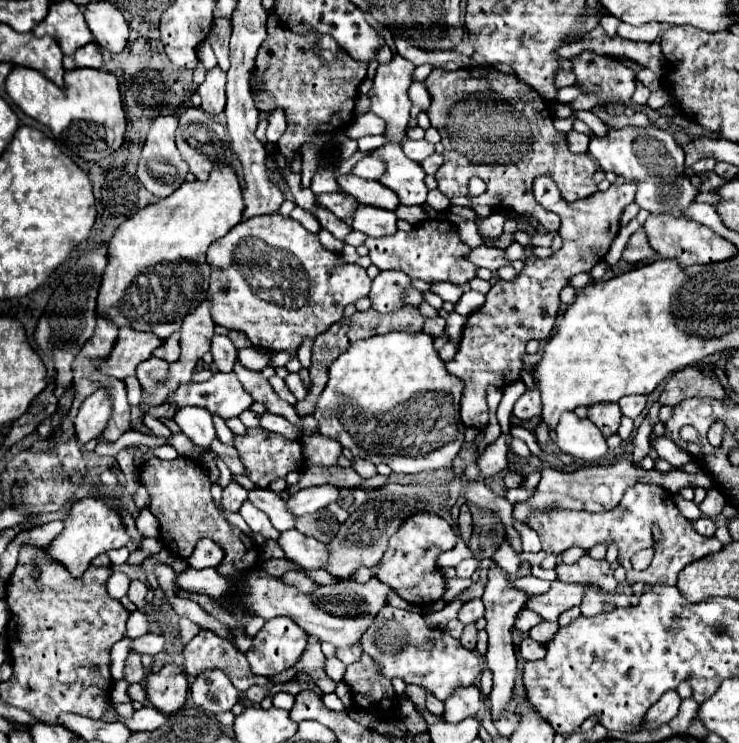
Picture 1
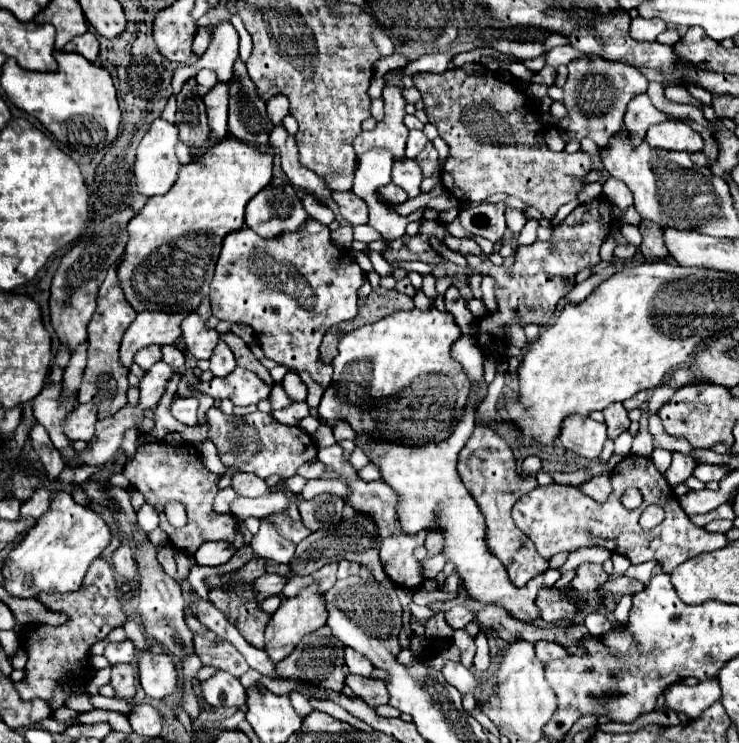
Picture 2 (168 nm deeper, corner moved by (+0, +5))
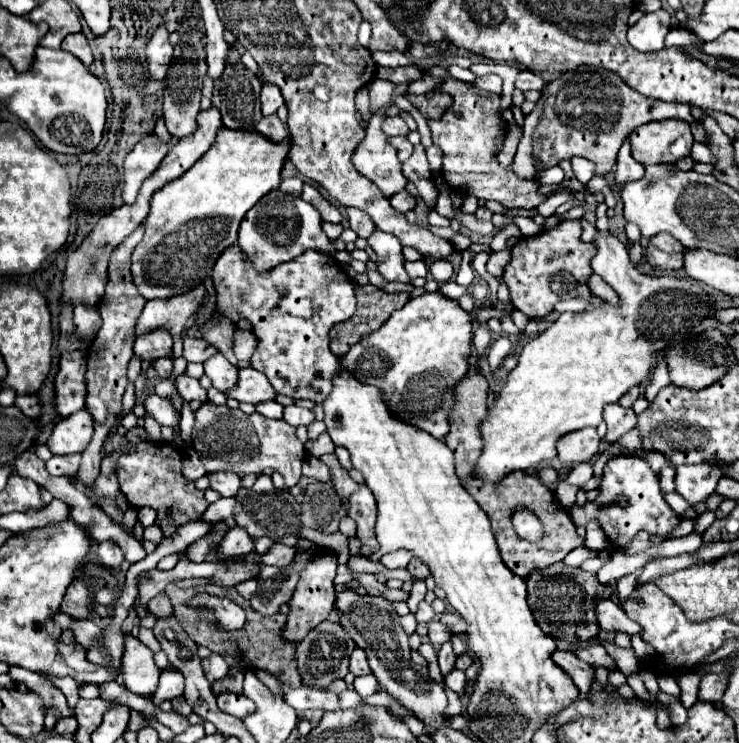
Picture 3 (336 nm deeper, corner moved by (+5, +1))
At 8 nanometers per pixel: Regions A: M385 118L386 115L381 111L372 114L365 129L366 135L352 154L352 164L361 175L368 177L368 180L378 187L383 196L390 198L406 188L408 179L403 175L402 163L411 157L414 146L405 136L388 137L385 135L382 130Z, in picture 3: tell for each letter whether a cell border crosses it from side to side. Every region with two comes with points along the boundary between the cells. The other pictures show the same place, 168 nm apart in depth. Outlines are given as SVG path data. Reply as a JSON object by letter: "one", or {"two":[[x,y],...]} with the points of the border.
{"A":{"two":[[388,137],[387,140],[395,150],[396,157],[401,164]]}}

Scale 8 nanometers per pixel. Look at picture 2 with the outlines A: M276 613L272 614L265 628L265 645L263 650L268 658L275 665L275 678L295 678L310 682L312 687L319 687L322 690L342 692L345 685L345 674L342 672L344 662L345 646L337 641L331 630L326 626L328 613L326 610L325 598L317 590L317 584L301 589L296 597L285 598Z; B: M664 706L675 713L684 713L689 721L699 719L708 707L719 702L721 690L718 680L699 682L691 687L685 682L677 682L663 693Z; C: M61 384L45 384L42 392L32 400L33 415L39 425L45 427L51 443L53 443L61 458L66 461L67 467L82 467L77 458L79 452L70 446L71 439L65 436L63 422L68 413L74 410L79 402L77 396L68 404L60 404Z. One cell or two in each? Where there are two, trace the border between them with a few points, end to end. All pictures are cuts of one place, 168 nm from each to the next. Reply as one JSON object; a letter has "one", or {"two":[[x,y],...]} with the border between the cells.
{"A":{"two":[[324,625],[319,626],[304,636],[293,650],[275,665]]},"B":"one","C":"one"}

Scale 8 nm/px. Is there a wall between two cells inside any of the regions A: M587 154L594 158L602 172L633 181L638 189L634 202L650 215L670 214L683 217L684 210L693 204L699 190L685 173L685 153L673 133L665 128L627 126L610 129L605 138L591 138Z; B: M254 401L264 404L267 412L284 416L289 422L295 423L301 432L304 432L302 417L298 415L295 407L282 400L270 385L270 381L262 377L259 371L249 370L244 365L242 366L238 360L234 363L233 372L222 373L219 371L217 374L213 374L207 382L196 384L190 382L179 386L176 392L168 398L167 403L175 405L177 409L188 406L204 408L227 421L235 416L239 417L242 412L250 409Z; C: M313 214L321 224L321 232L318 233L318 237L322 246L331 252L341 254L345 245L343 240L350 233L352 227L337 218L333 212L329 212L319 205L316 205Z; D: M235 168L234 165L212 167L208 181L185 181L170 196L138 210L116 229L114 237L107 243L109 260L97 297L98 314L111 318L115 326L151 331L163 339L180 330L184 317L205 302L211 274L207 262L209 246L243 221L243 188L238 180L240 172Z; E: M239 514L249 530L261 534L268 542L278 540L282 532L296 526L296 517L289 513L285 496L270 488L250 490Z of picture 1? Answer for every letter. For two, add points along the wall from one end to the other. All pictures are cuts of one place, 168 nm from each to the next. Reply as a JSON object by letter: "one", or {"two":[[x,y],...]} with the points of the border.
{"A":"one","B":{"two":[[234,371],[242,387],[254,400]]},"C":{"two":[[321,229],[327,229],[342,240]]},"D":"one","E":{"two":[[247,500],[261,509],[273,526],[281,532]]}}

